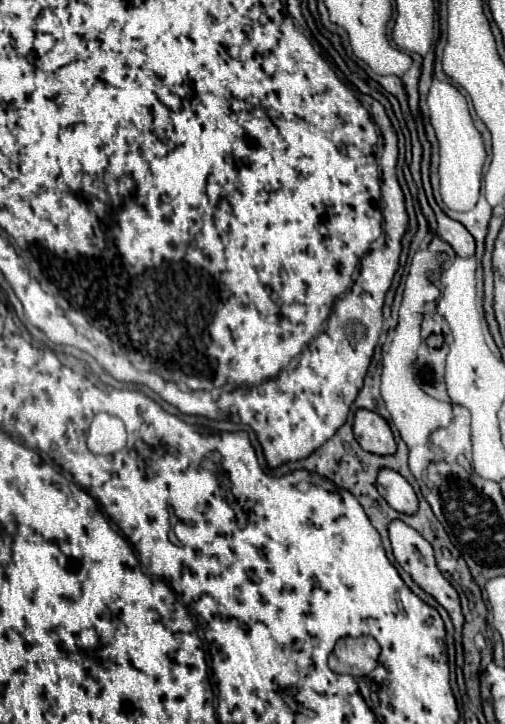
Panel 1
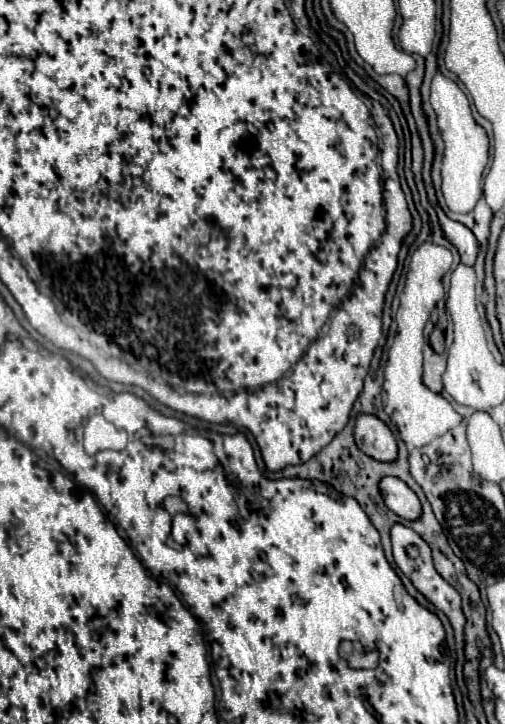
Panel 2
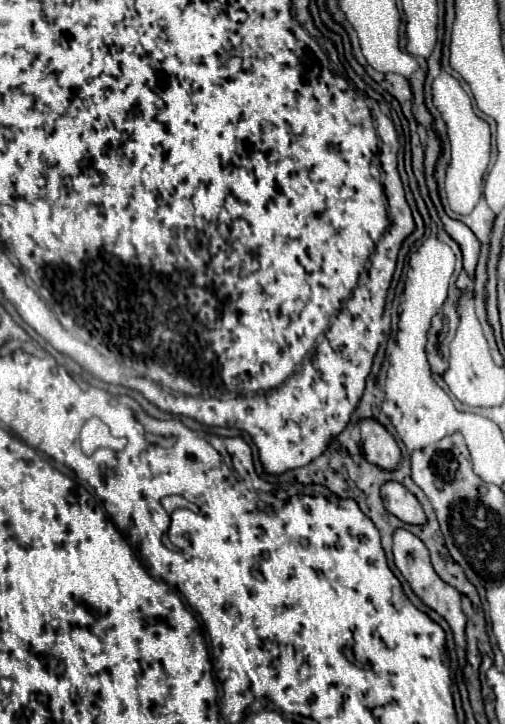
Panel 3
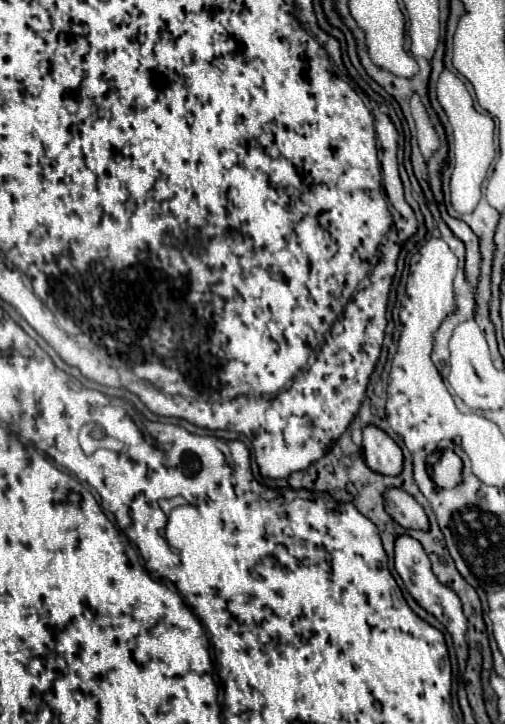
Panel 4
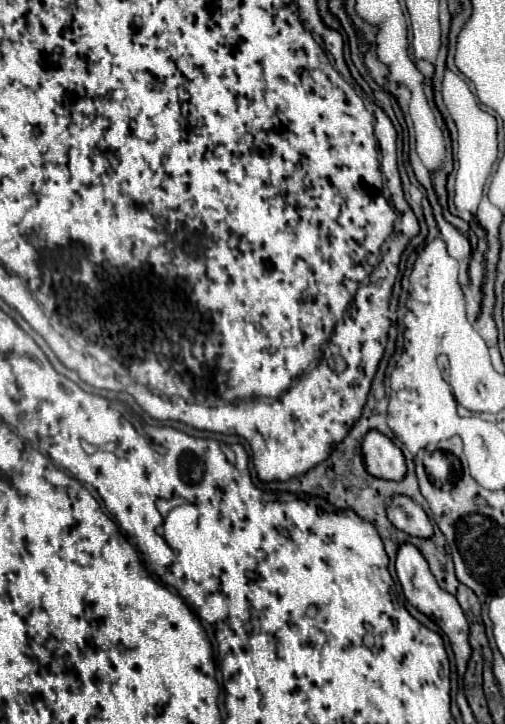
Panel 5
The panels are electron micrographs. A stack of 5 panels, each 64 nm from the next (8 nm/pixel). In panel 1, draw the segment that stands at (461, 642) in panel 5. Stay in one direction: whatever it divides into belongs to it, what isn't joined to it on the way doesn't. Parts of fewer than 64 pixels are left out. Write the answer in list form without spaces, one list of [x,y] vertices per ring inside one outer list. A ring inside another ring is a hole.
[[[394,520],[388,528],[390,532],[390,542],[392,542],[392,550],[394,550],[394,558],[396,562],[412,576],[412,580],[424,590],[428,592],[440,606],[446,608],[446,612],[450,614],[452,618],[452,624],[454,624],[454,640],[458,644],[458,650],[460,650],[460,642],[462,642],[462,624],[464,624],[464,616],[462,616],[462,610],[460,610],[460,598],[458,598],[458,592],[452,588],[452,584],[448,584],[448,580],[440,574],[440,570],[436,568],[436,562],[434,562],[434,552],[432,552],[432,546],[410,526],[406,526],[402,520]]]

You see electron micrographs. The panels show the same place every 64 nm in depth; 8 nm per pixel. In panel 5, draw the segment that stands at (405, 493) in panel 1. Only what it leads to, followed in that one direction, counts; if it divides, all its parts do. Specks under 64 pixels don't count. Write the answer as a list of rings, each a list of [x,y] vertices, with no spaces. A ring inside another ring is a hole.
[[[394,496],[386,508],[388,520],[402,532],[418,538],[432,538],[434,530],[426,512],[408,496]]]

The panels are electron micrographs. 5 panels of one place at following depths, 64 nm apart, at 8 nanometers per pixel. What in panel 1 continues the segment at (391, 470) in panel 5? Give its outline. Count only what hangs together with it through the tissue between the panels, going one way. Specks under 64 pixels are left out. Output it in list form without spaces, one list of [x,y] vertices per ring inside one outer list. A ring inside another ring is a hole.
[[[372,410],[356,412],[354,436],[356,436],[356,442],[362,446],[362,450],[366,452],[372,452],[378,456],[388,456],[396,452],[396,442],[388,422]]]

